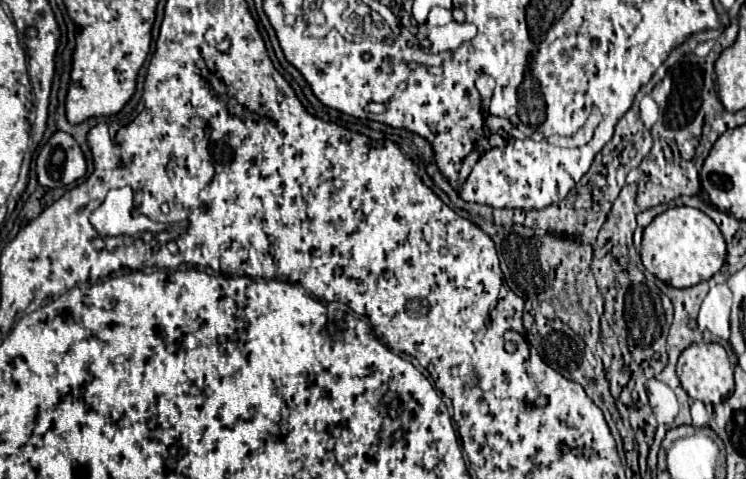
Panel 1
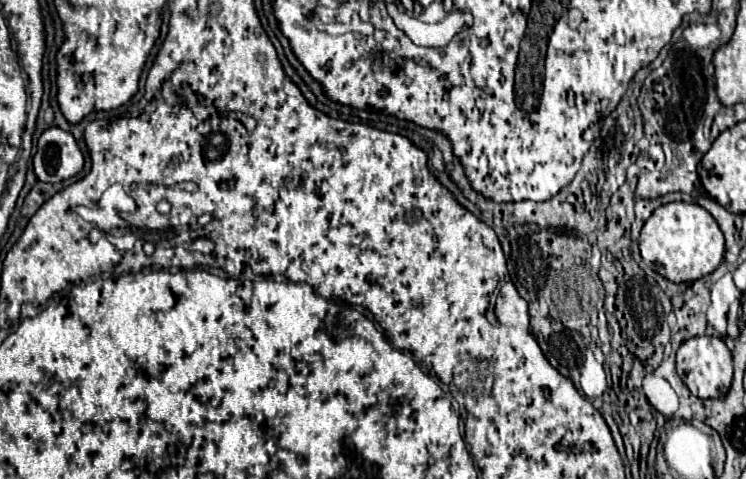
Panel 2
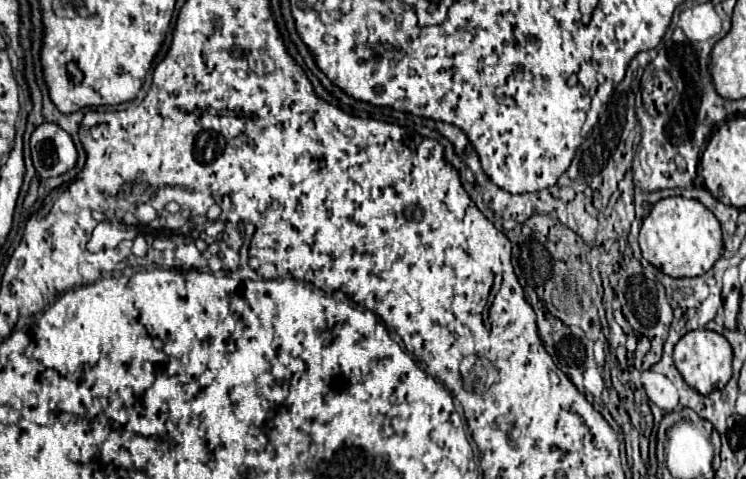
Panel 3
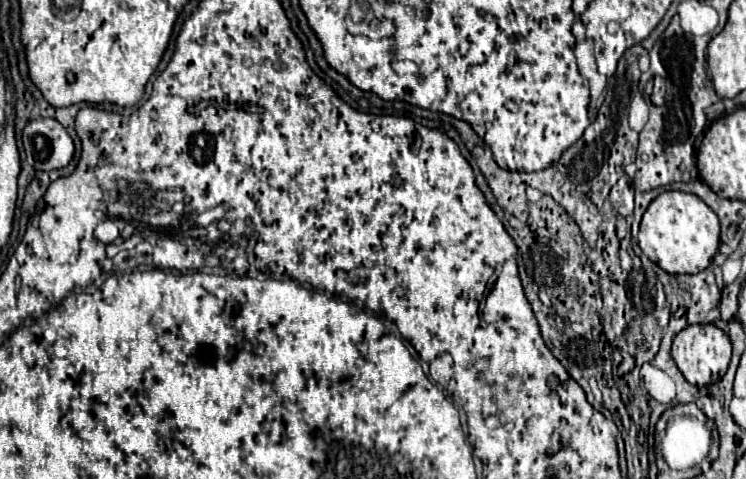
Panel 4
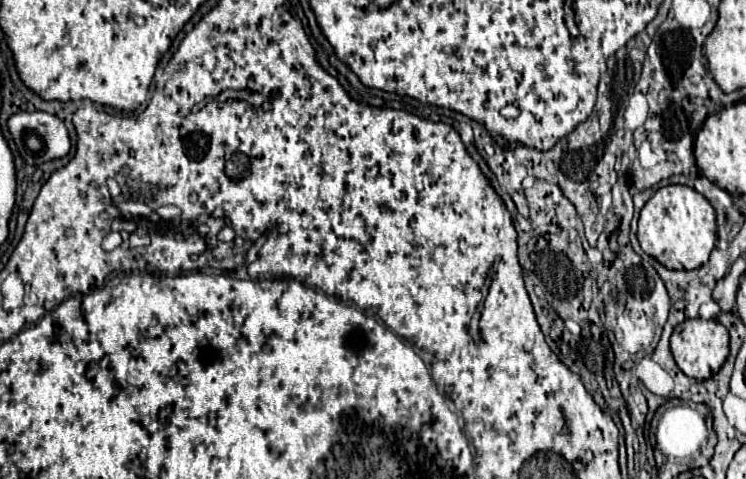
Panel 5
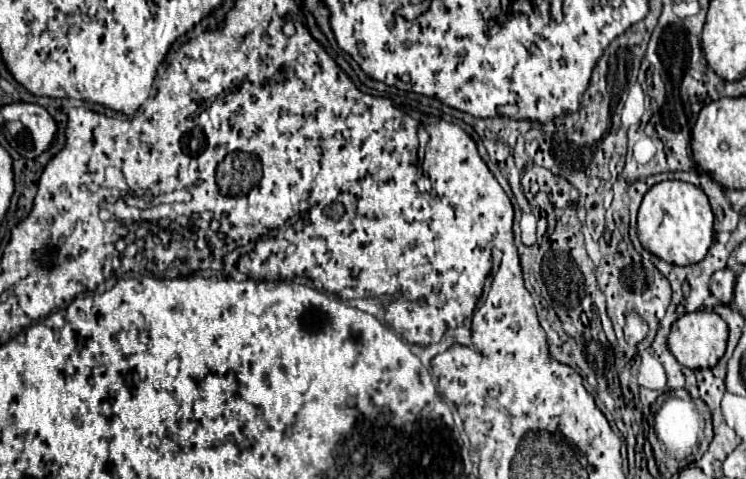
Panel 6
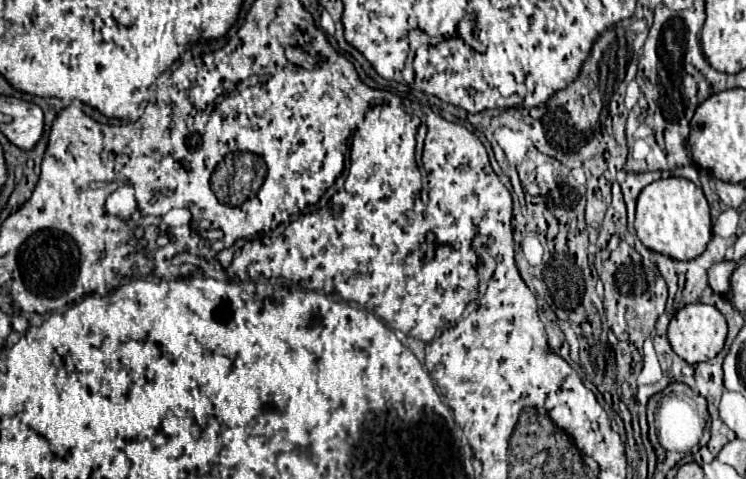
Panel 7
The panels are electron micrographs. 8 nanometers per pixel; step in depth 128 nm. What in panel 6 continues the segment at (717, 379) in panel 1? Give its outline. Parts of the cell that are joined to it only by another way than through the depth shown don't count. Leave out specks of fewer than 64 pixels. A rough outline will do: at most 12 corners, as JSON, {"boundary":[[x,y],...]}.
{"boundary":[[714,310],[680,316],[668,348],[686,368],[724,356],[728,326]]}

